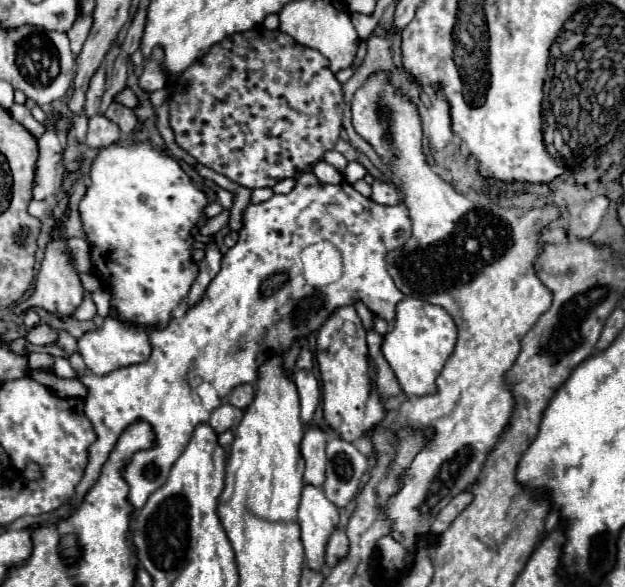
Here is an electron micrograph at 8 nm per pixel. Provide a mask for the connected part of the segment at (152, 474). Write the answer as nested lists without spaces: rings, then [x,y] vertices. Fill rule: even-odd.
[[[303,172],[297,180],[297,186],[289,194],[275,194],[267,202],[247,204],[247,208],[243,210],[243,228],[239,230],[239,240],[233,248],[225,252],[221,260],[221,270],[207,286],[203,298],[183,316],[173,316],[165,328],[153,328],[149,332],[149,340],[153,348],[151,356],[143,364],[119,368],[107,376],[87,374],[81,378],[81,382],[89,388],[89,396],[85,398],[85,414],[93,422],[93,428],[97,432],[97,442],[89,446],[89,464],[85,468],[85,476],[75,488],[75,498],[69,504],[65,504],[59,510],[59,514],[69,516],[83,502],[83,496],[99,478],[101,466],[107,462],[109,452],[115,448],[119,434],[135,420],[147,420],[157,434],[155,446],[149,450],[135,452],[123,472],[123,478],[129,482],[129,502],[135,506],[135,510],[139,510],[143,508],[147,498],[159,486],[165,484],[173,462],[181,456],[195,426],[207,422],[211,412],[219,406],[219,400],[225,398],[235,386],[245,382],[253,384],[259,378],[261,364],[265,364],[271,354],[285,354],[297,340],[317,332],[321,324],[327,320],[327,316],[333,314],[333,310],[353,304],[357,300],[361,300],[375,316],[393,322],[395,306],[403,300],[403,292],[395,288],[395,282],[387,272],[385,258],[387,252],[403,246],[409,240],[409,236],[411,236],[411,222],[407,216],[407,208],[403,208],[403,204],[381,206],[361,196],[347,182],[341,182],[337,186],[321,184],[313,172]],[[299,238],[317,238],[317,242],[329,240],[333,244],[333,250],[339,252],[341,256],[339,278],[335,282],[325,286],[311,286],[305,280],[301,252],[299,252]],[[275,274],[287,274],[287,280],[279,288],[275,288],[273,294],[263,296],[261,294],[263,280]],[[193,374],[199,374],[203,378],[203,384],[195,390],[189,388],[189,380]]]

